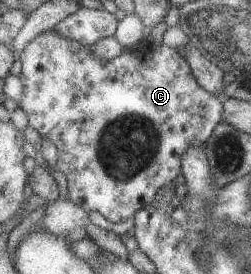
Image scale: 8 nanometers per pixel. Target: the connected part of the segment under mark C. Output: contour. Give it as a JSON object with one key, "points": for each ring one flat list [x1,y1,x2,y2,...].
{"points":[[57,29,41,34,36,37,21,54,23,72,21,76,25,84,25,91,20,101,20,107,28,114,29,125,40,131,45,139,52,140,59,149,59,162,57,168,67,177,69,181,69,196,87,211,99,211,108,221,119,223,136,217,142,209,151,205,159,193,161,187,171,184,181,173,184,173,184,155,193,147,206,147,211,141,215,130,224,122,225,98,211,93,199,78,194,74,190,61,180,52,179,47,171,48,162,45,152,49,147,41,143,41,134,51,126,52,113,61,105,61,97,57,91,46,83,42,65,37]]}

